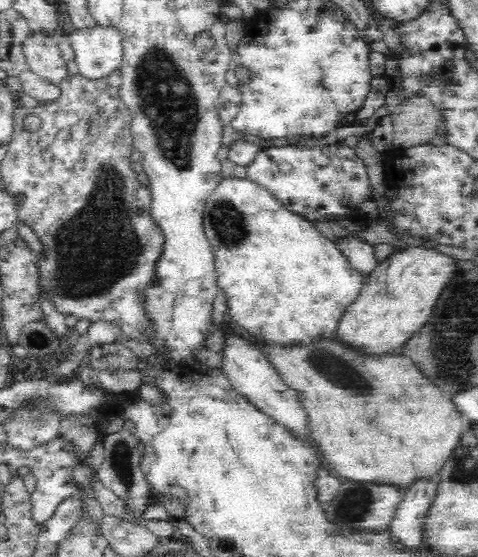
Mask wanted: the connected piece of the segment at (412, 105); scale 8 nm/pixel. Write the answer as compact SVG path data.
M419 95L397 105L390 115L393 124L393 148L403 150L428 144L437 136L441 124L439 111L433 103Z

